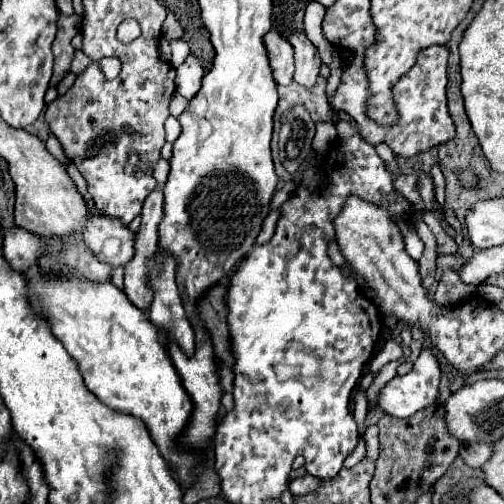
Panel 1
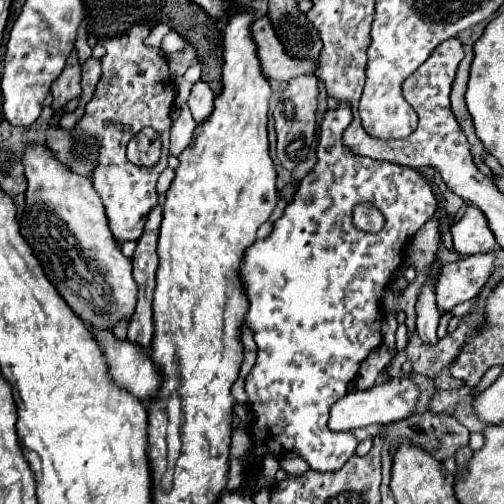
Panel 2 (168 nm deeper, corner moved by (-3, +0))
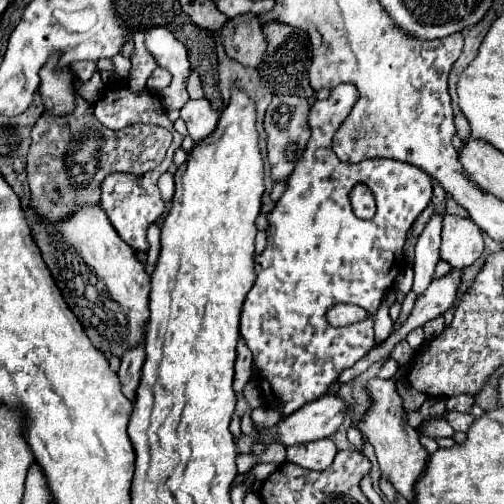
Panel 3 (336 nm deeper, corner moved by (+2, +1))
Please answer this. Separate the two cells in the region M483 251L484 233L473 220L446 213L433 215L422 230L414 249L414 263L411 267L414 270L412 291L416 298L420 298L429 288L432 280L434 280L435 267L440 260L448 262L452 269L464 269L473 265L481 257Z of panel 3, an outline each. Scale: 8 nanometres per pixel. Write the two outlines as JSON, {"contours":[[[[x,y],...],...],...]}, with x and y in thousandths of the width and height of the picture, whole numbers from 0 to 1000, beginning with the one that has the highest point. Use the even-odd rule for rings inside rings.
{"contours":[[[[881,423],[859,427],[827,474],[821,522],[815,526],[821,536],[817,577],[825,591],[833,591],[861,556],[863,530],[873,518],[877,438]]],[[[881,423],[875,476],[873,516],[889,520],[897,534],[921,534],[938,526],[960,498],[960,462],[933,433]]]]}

